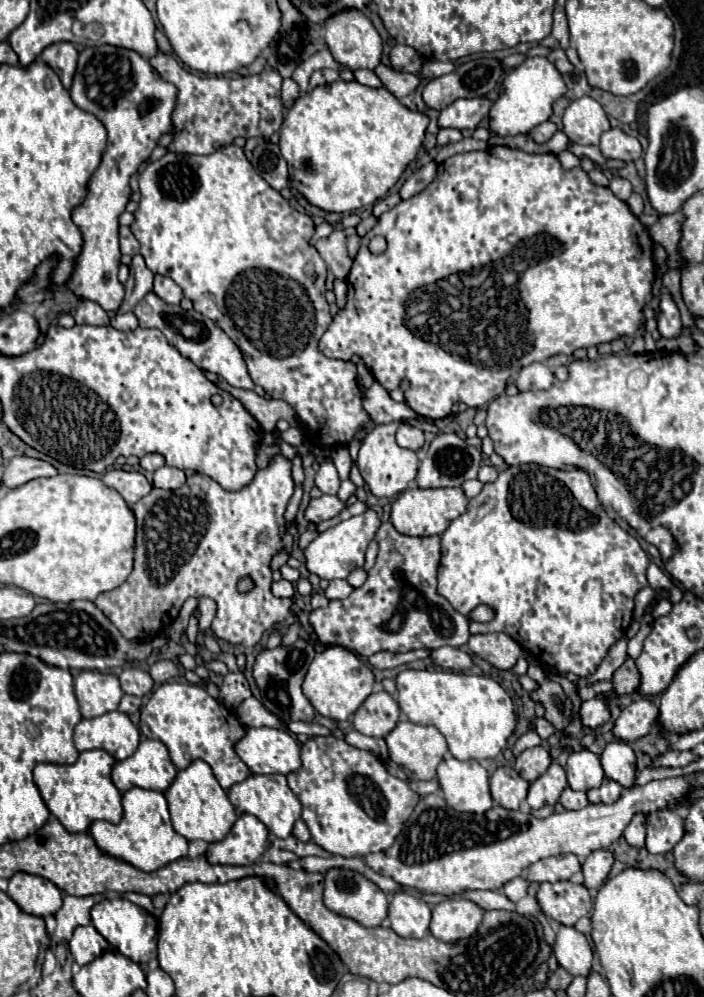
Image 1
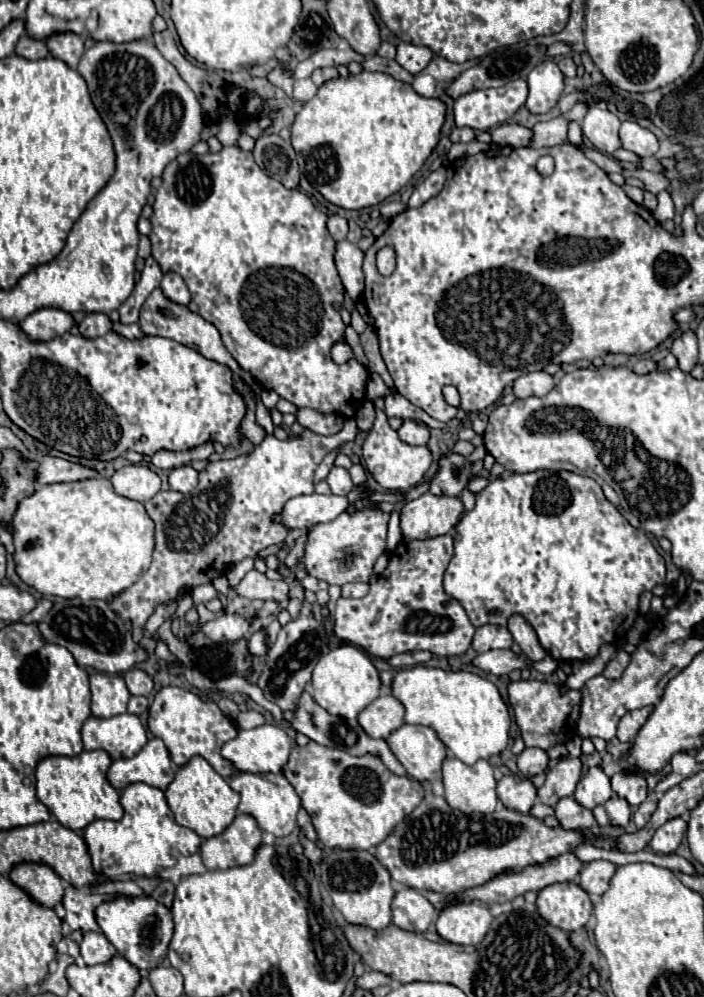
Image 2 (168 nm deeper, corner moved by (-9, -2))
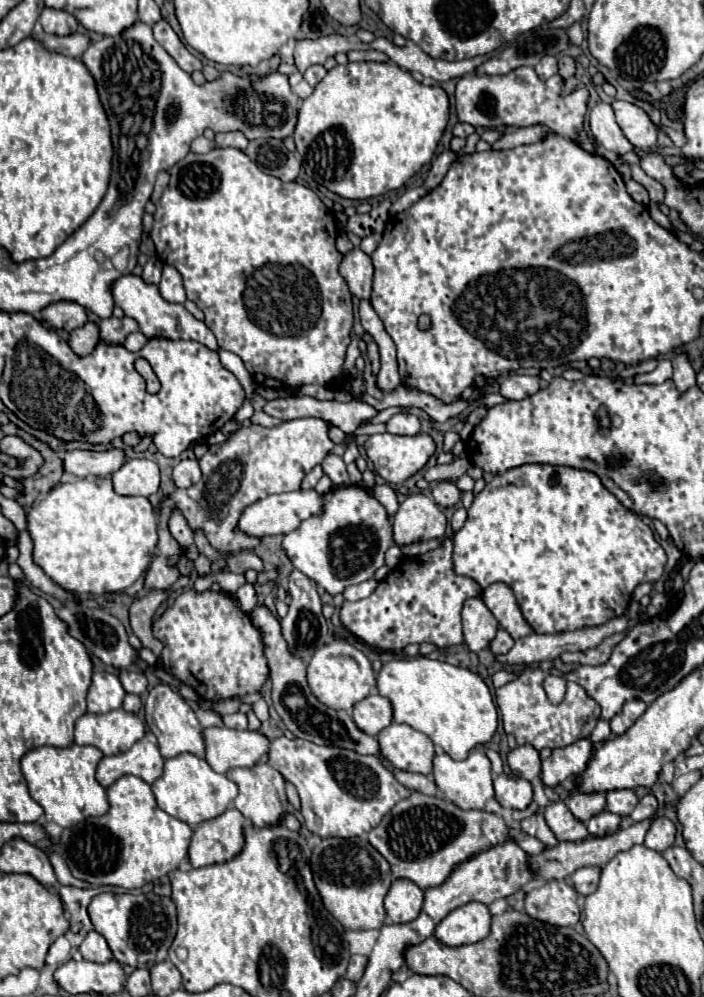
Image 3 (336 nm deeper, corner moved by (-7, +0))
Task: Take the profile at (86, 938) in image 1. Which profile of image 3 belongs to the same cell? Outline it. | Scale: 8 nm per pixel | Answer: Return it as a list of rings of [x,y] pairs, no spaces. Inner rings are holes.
[[[89,931],[87,933],[87,937],[81,943],[79,951],[81,951],[81,955],[83,955],[85,961],[93,961],[93,963],[107,963],[113,957],[113,953],[111,953],[105,937],[99,935],[97,931]]]

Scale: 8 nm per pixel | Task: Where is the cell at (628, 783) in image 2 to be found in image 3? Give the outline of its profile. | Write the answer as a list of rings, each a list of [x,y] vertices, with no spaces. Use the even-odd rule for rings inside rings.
[[[615,789],[607,793],[607,811],[619,813],[621,817],[627,817],[635,805],[637,805],[637,795],[631,789]]]

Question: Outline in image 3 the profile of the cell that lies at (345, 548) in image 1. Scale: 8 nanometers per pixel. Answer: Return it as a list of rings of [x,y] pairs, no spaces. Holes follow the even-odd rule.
[[[357,485],[331,489],[323,495],[323,499],[325,513],[303,521],[299,529],[287,533],[283,537],[283,549],[295,569],[321,585],[327,593],[337,595],[343,593],[347,585],[357,585],[371,579],[375,569],[383,565],[385,551],[395,541],[385,507],[375,497],[369,497],[365,489]]]

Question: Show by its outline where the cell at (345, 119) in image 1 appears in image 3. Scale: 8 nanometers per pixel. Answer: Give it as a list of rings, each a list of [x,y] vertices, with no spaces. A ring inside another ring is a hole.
[[[347,63],[337,65],[315,91],[301,103],[295,145],[303,159],[305,173],[345,199],[371,199],[399,189],[435,155],[437,143],[449,121],[449,99],[441,87],[427,87],[411,77],[409,71],[395,63]]]

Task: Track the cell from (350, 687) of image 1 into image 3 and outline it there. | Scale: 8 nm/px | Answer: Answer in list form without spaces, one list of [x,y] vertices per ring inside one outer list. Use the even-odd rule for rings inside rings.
[[[343,639],[321,647],[313,655],[313,659],[307,665],[307,679],[313,695],[331,709],[353,709],[355,703],[375,693],[377,685],[371,661],[363,655],[363,651],[359,651],[357,647],[353,647]]]

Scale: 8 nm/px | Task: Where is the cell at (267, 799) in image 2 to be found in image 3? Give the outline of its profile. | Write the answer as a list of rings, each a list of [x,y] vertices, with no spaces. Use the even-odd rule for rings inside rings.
[[[255,765],[251,769],[229,769],[227,777],[239,787],[239,795],[235,799],[235,807],[251,819],[255,827],[271,827],[277,825],[287,809],[287,795],[285,795],[285,779],[279,771],[271,769],[271,765]]]

